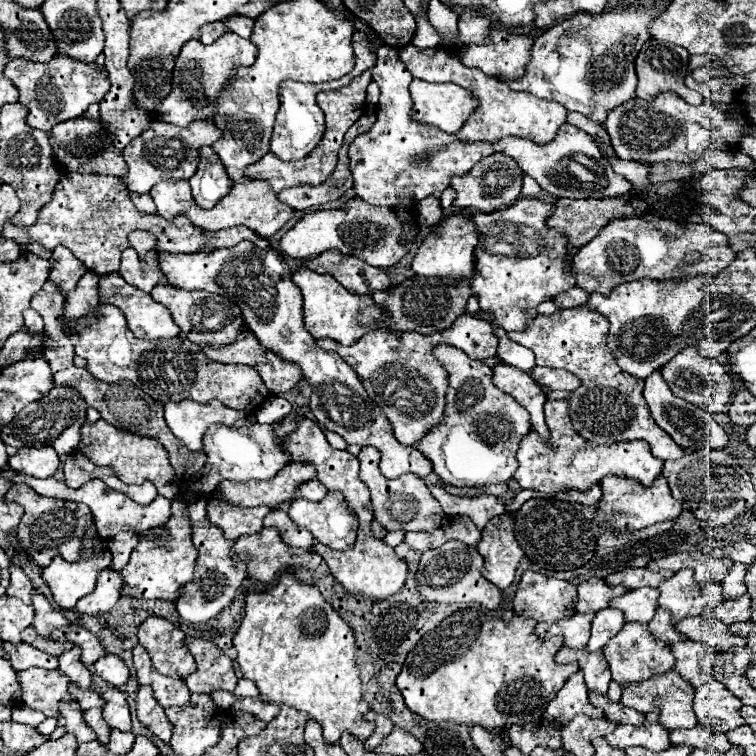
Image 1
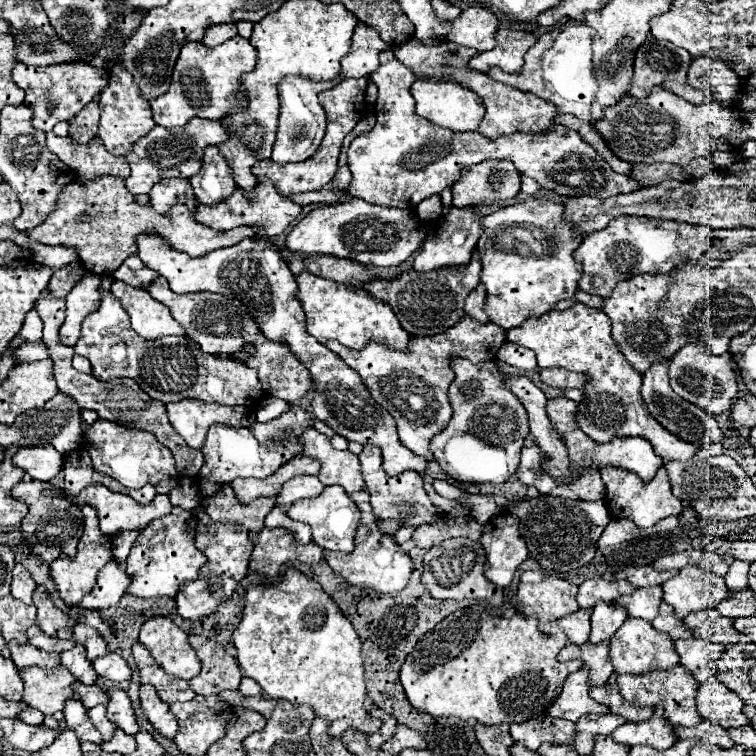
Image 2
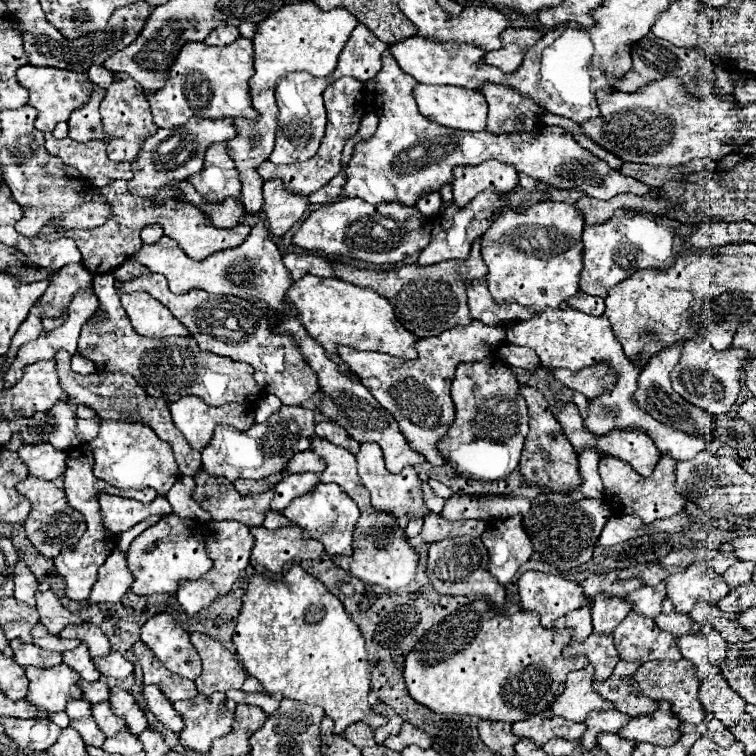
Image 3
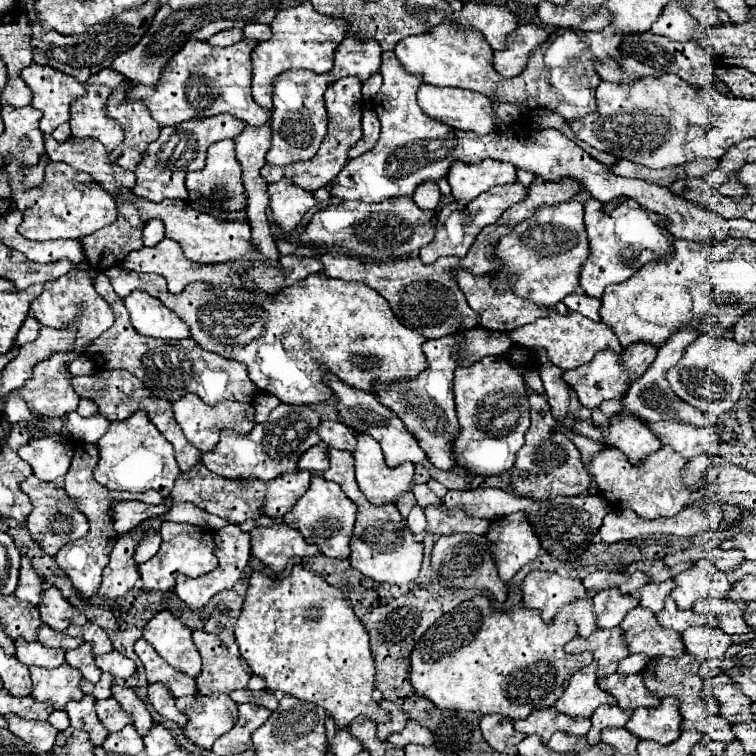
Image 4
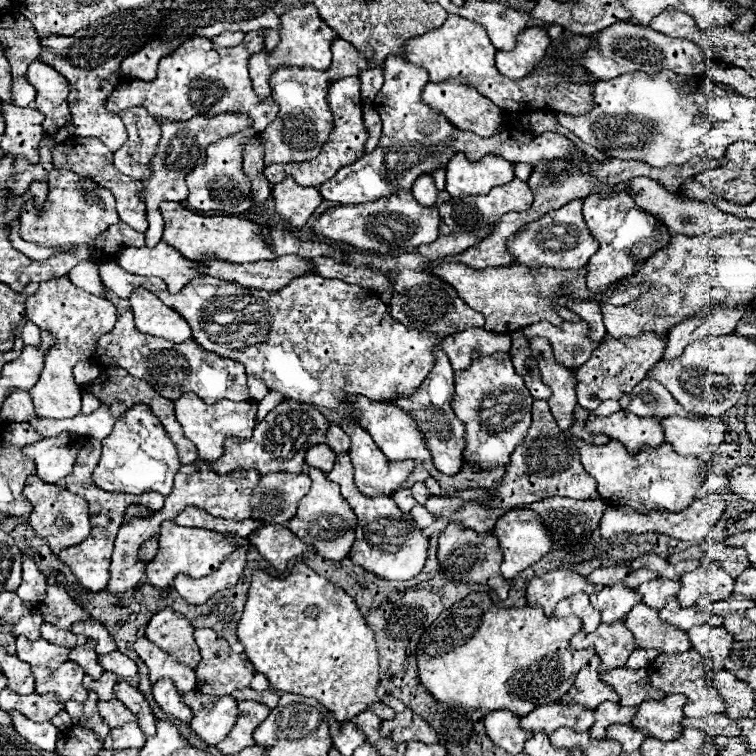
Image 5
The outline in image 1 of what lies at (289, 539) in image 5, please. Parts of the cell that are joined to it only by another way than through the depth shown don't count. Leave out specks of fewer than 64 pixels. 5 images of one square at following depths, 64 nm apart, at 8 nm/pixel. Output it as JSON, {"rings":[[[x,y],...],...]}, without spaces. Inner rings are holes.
{"rings":[[[262,528],[256,534],[238,538],[232,554],[234,554],[234,560],[238,560],[238,556],[240,556],[246,562],[248,576],[252,576],[256,580],[262,580],[262,582],[272,582],[274,576],[278,574],[278,570],[284,568],[284,566],[296,564],[296,566],[304,566],[304,568],[318,568],[320,562],[322,562],[322,556],[318,556],[310,548],[292,548],[292,546],[288,546],[282,540],[282,536],[280,536],[280,532],[276,528]]]}

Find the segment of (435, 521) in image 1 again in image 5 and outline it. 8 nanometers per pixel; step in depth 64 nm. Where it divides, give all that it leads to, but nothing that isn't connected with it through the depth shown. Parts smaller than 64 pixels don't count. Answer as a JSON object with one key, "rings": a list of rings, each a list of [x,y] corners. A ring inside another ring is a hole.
{"rings":[[[344,416],[336,424],[340,428],[344,428],[346,434],[350,436],[350,440],[352,440],[348,454],[350,454],[350,460],[352,460],[354,470],[356,470],[356,484],[358,484],[360,492],[364,492],[368,496],[374,496],[374,494],[386,494],[386,496],[390,496],[412,474],[412,470],[416,466],[414,460],[400,460],[400,462],[386,460],[386,456],[382,454],[382,450],[374,444],[372,436],[358,424],[358,420],[352,420],[352,416]]]}

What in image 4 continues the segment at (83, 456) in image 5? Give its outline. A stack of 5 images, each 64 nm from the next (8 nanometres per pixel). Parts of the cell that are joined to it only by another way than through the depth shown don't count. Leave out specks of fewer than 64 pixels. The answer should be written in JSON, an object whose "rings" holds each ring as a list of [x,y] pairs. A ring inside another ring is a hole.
{"rings":[[[80,444],[76,448],[76,452],[74,452],[70,472],[66,474],[66,492],[68,492],[70,498],[76,498],[78,500],[78,508],[86,514],[86,518],[90,522],[90,532],[82,540],[66,544],[54,556],[56,562],[58,562],[58,566],[70,576],[74,588],[84,598],[94,596],[96,594],[96,588],[100,588],[100,584],[102,584],[102,572],[104,572],[104,568],[108,564],[110,552],[112,552],[114,542],[118,538],[118,534],[114,532],[114,528],[110,524],[110,504],[116,504],[118,500],[140,500],[140,502],[158,506],[158,504],[164,502],[164,498],[158,496],[158,492],[154,492],[154,490],[146,490],[142,494],[134,494],[134,492],[116,492],[116,490],[104,488],[102,484],[98,484],[92,478],[92,470],[96,466],[96,460],[98,460],[98,448],[96,448],[96,444]]]}

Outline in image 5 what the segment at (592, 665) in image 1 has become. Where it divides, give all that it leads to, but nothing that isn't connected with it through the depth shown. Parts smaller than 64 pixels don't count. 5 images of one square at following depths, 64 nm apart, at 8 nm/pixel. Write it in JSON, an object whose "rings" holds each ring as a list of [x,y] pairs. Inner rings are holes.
{"rings":[[[624,622],[618,624],[600,624],[598,632],[586,634],[586,632],[578,632],[572,640],[570,640],[572,648],[588,648],[594,646],[596,654],[600,656],[602,664],[598,668],[600,674],[626,664],[628,656],[634,652],[634,636],[632,632],[626,628]]]}

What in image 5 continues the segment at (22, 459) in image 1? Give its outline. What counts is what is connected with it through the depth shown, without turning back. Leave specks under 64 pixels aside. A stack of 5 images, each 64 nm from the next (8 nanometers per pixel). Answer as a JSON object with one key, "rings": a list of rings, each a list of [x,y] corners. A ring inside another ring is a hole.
{"rings":[[[62,432],[52,438],[44,438],[38,442],[32,442],[24,446],[24,456],[32,458],[36,462],[36,474],[50,484],[56,484],[66,474],[74,470],[76,456],[86,444],[88,438],[76,434],[76,432]]]}

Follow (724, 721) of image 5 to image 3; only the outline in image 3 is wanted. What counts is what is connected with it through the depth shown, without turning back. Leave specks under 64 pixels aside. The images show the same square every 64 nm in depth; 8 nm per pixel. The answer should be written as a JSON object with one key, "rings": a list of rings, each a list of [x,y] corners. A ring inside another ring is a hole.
{"rings":[[[708,716],[704,722],[700,722],[696,726],[692,726],[692,724],[680,724],[680,732],[682,734],[690,734],[692,730],[700,732],[702,736],[708,736],[708,738],[716,740],[722,748],[728,748],[728,746],[732,746],[736,742],[734,734],[718,718],[714,718],[714,716]]]}

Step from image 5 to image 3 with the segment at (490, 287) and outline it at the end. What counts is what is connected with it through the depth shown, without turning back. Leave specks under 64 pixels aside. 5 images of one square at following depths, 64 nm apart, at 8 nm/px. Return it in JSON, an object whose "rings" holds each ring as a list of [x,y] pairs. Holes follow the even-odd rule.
{"rings":[[[484,278],[468,280],[466,292],[468,292],[468,306],[470,306],[472,316],[486,326],[510,328],[512,324],[530,320],[534,316],[534,312],[530,312],[530,308],[520,308],[520,304],[514,304],[514,302],[498,304],[490,296],[490,290],[488,290],[488,284]]]}

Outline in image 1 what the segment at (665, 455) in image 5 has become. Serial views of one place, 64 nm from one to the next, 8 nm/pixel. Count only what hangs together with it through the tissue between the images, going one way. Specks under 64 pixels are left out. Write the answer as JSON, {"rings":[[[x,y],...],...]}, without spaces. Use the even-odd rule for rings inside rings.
{"rings":[[[660,474],[652,486],[640,486],[636,480],[624,478],[624,476],[606,476],[602,484],[602,500],[598,502],[600,510],[596,514],[596,520],[602,522],[602,528],[616,528],[616,530],[642,530],[646,526],[674,520],[682,512],[682,504],[672,498],[670,488],[666,484],[666,478]]]}

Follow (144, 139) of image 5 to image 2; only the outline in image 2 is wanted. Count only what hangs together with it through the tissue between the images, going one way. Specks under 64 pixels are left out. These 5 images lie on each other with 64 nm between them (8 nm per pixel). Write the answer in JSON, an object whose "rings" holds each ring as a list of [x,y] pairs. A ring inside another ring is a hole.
{"rings":[[[120,64],[110,66],[110,82],[104,88],[100,96],[100,132],[98,136],[102,138],[106,150],[114,156],[128,156],[130,148],[134,146],[134,140],[140,140],[154,128],[152,112],[148,100],[142,100],[138,92],[138,84],[134,84],[134,78],[128,70],[124,70]]]}

